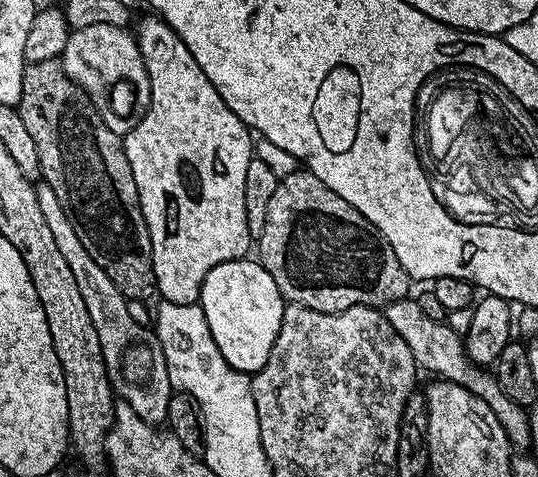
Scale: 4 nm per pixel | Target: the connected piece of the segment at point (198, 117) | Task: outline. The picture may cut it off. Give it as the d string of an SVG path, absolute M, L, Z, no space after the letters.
M150 16L141 18L139 26L137 26L137 21L133 29L134 39L139 45L141 59L145 63L149 75L151 87L149 111L141 119L141 123L137 123L137 127L133 127L133 131L129 131L123 137L123 146L125 147L125 155L129 159L129 167L133 167L133 179L137 183L137 191L139 192L139 206L145 215L145 223L149 231L151 254L153 255L153 275L155 276L155 288L158 296L169 303L194 305L201 295L205 275L209 275L209 271L213 271L213 267L217 267L226 261L246 258L248 256L247 248L250 245L252 248L253 238L247 226L247 216L245 215L245 171L249 168L253 156L253 133L252 130L248 129L247 124L227 106L225 99L221 99L217 87L213 87L213 83L209 83L205 71L201 71L201 67L197 67L197 59L193 59L189 47L185 47L183 40L163 22L162 17Z

